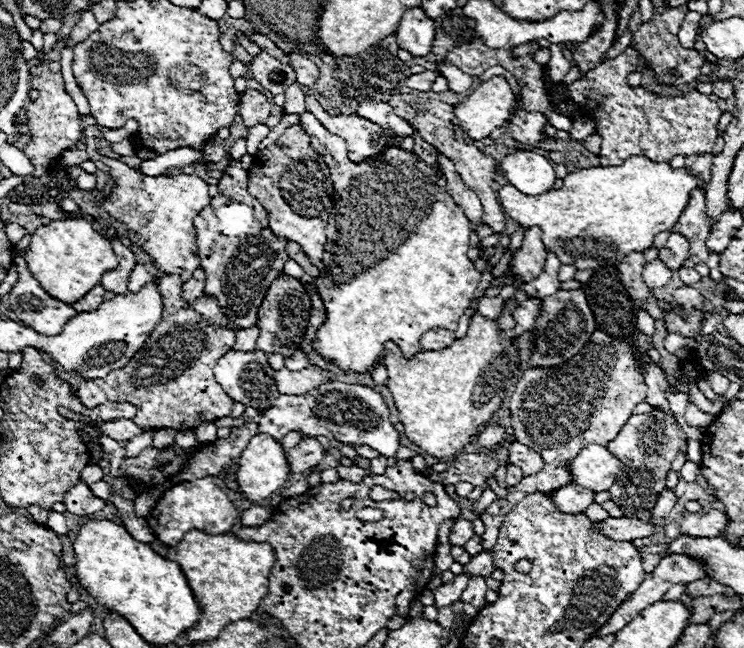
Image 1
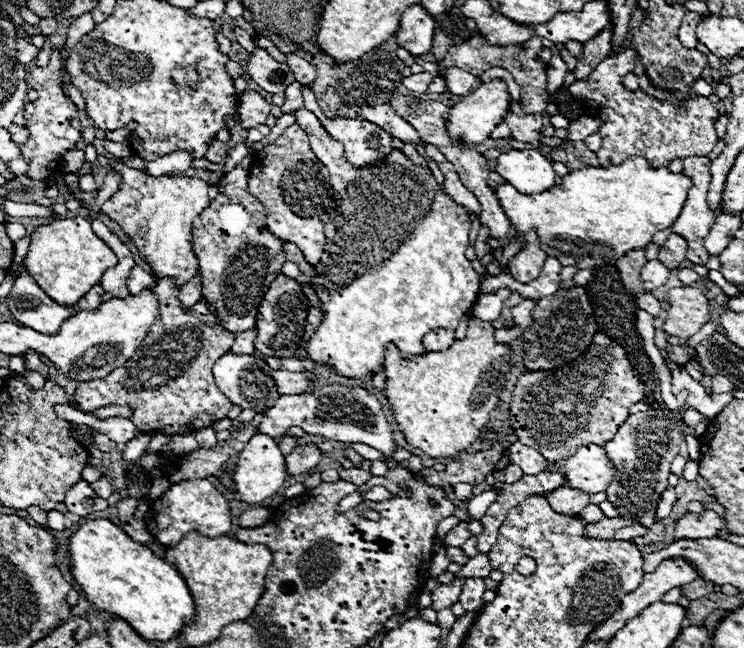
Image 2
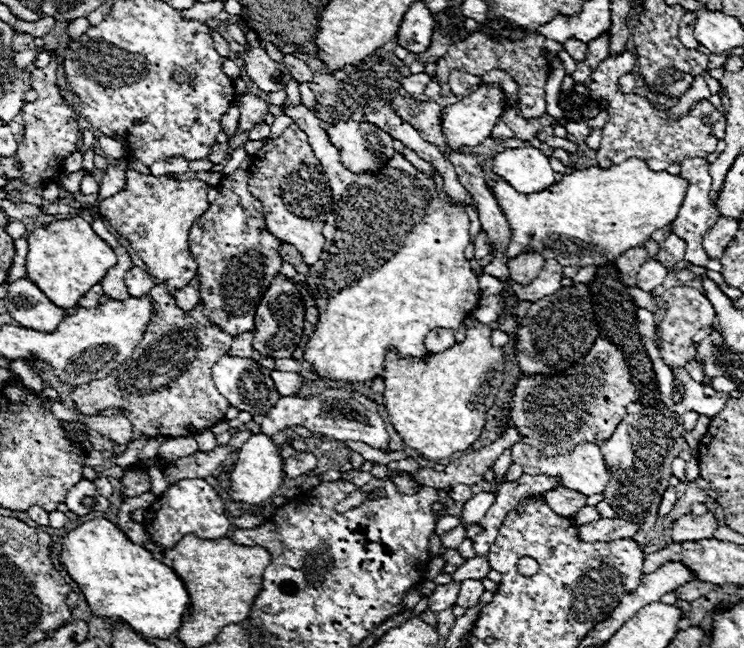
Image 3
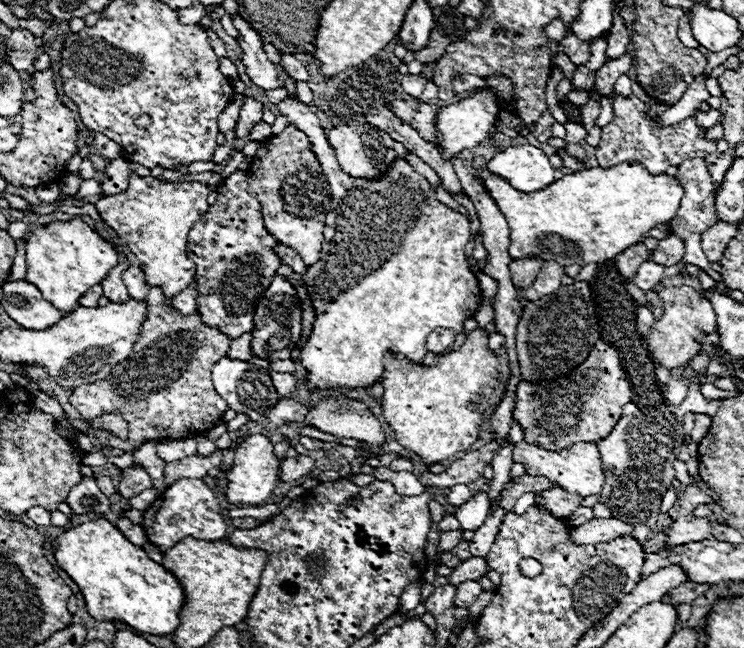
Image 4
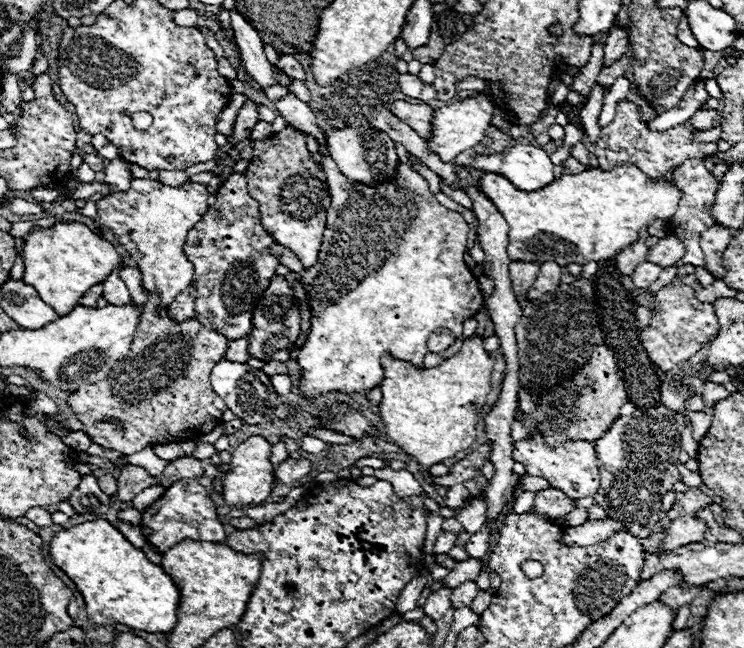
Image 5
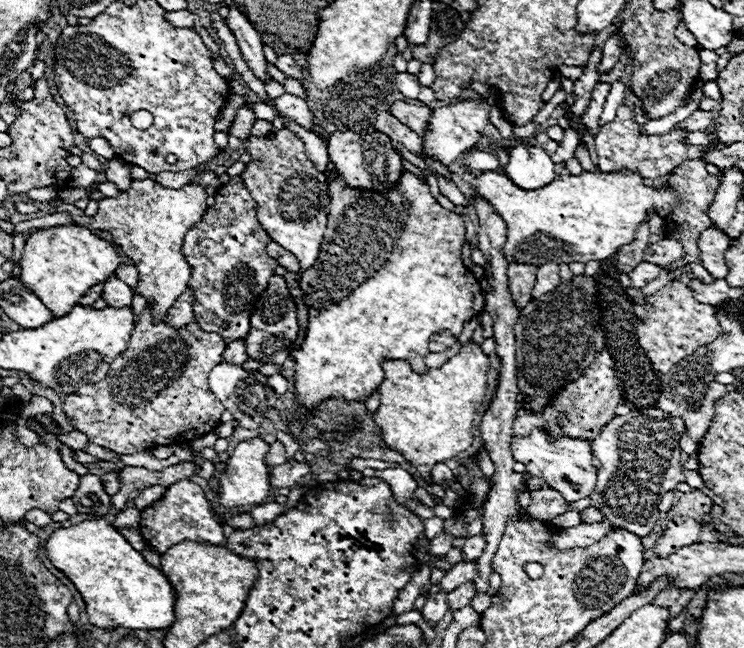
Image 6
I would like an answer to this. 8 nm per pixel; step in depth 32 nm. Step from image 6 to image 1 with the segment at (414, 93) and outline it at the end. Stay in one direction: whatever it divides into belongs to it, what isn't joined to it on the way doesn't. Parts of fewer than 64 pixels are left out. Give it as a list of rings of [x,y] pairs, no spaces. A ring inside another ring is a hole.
[[[426,70],[422,74],[412,74],[410,78],[406,78],[406,86],[414,88],[414,90],[420,90],[420,92],[426,92],[426,90],[430,90],[430,86],[434,84],[436,78],[438,78],[438,72]]]

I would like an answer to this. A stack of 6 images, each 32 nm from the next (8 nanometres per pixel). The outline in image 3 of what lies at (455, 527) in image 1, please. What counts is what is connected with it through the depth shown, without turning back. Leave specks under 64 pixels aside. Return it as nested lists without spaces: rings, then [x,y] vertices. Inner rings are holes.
[[[460,524],[442,536],[442,548],[458,548],[464,540],[466,540],[466,528],[464,524]]]

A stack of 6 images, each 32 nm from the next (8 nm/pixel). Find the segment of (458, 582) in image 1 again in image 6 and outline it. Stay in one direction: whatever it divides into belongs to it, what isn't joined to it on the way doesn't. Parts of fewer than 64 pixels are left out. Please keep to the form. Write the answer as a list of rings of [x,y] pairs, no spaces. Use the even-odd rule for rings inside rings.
[[[436,592],[436,594],[430,594],[428,598],[426,598],[426,604],[424,604],[424,608],[422,608],[422,614],[424,614],[424,618],[426,620],[430,620],[430,622],[438,622],[438,620],[442,620],[442,616],[446,614],[446,610],[448,610],[448,600],[446,600],[446,592]]]

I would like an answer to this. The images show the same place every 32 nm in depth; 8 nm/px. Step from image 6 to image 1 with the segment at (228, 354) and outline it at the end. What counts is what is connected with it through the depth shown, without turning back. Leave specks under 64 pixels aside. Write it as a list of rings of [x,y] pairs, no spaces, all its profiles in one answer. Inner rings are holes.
[[[250,326],[250,328],[238,330],[238,332],[236,332],[234,350],[242,350],[242,352],[256,350],[256,340],[258,340],[258,336],[260,336],[260,328],[258,328],[258,326]]]

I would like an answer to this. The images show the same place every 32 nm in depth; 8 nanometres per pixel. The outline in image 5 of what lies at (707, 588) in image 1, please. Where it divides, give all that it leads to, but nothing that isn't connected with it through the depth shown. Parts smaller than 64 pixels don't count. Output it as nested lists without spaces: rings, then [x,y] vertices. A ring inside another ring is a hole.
[[[682,584],[682,586],[670,588],[668,592],[664,592],[664,596],[660,596],[660,602],[668,604],[674,612],[678,612],[680,606],[690,604],[704,588],[706,588],[706,586],[688,586],[688,584]]]

